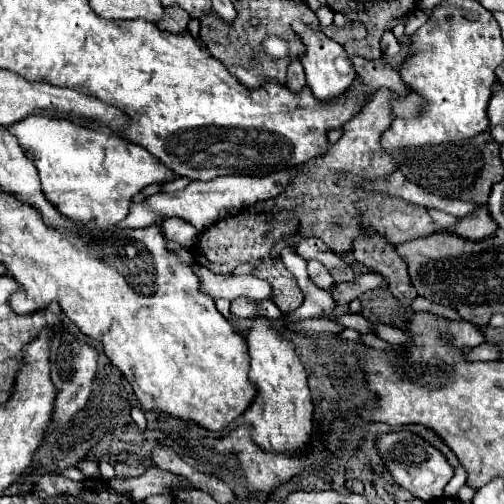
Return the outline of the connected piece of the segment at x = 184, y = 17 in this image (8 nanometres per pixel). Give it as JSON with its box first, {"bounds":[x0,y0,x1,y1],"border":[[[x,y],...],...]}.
{"bounds":[158,9,190,33],"border":[[[166,9],[166,15],[158,23],[158,27],[168,33],[184,33],[188,29],[188,23],[190,15],[184,13],[184,9]]]}

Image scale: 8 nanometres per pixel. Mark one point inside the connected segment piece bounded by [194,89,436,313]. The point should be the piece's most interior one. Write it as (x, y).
(313, 206)

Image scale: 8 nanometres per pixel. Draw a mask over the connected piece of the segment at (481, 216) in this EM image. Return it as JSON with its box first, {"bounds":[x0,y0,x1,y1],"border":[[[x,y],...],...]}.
{"bounds":[454,207,498,237],"border":[[[480,207],[480,213],[476,213],[476,217],[462,217],[454,227],[454,233],[460,233],[464,237],[488,237],[492,229],[498,229],[498,225],[492,221],[488,209]]]}

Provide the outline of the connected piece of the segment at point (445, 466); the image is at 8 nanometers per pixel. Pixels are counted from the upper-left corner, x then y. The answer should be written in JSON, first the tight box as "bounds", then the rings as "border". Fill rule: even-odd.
{"bounds":[378,431,454,501],"border":[[[398,431],[398,433],[380,435],[378,449],[380,449],[380,455],[382,455],[388,471],[394,475],[396,483],[400,487],[408,489],[418,499],[430,501],[430,499],[442,497],[446,483],[454,475],[454,467],[448,463],[448,459],[436,447],[432,447],[424,437],[420,437],[412,431]]]}

